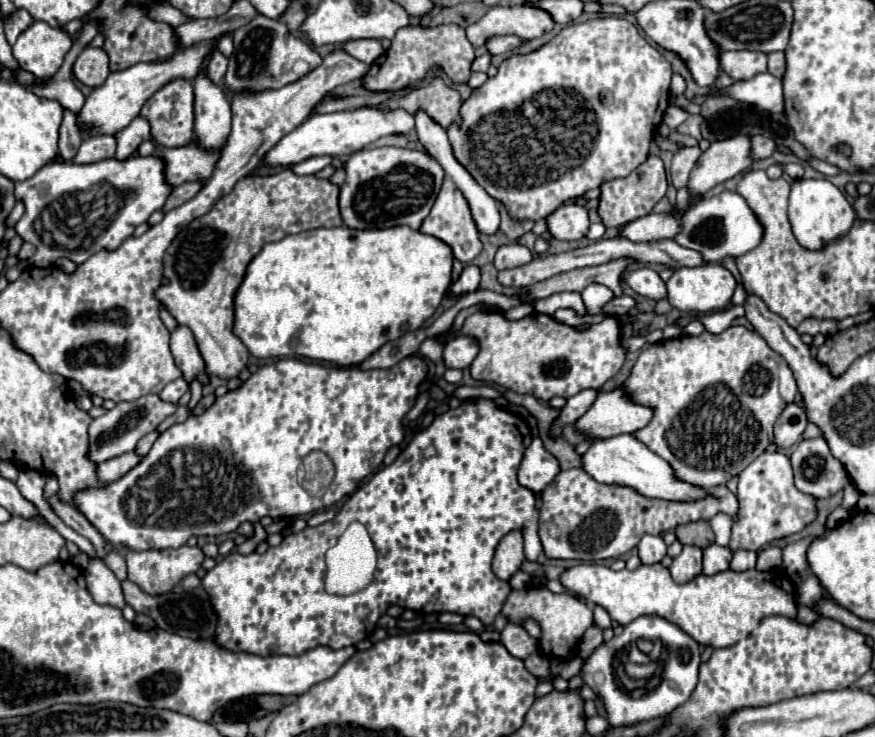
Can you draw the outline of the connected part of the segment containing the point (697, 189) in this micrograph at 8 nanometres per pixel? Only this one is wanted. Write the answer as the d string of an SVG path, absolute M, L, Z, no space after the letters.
M734 134L732 138L716 140L706 152L702 152L696 168L692 170L688 188L690 194L702 194L720 182L726 182L754 164L752 136Z

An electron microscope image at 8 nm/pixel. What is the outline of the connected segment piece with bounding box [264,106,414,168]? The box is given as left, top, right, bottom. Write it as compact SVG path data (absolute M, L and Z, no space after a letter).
M366 106L350 112L334 112L334 114L316 114L304 124L300 124L296 130L292 130L288 136L284 136L266 156L264 156L264 166L294 166L310 156L348 156L352 152L358 152L366 148L368 144L384 138L384 136L394 136L402 134L408 136L414 132L414 118L410 112L404 108L376 108L376 106Z

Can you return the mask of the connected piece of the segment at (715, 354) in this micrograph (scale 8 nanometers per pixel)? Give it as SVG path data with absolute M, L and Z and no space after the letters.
M730 326L722 334L682 334L672 340L650 344L640 352L624 386L636 402L654 408L654 418L648 426L636 432L636 438L668 460L680 480L702 488L728 484L730 478L738 476L752 460L766 452L774 444L774 424L778 416L790 402L794 402L798 392L788 364L756 330L748 330L746 326Z

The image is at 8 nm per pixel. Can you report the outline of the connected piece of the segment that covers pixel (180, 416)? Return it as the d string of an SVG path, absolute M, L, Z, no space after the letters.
M178 406L178 410L176 410L172 416L168 416L168 418L166 418L166 420L164 420L156 430L158 430L158 432L164 432L164 430L166 430L166 428L170 428L172 424L176 424L176 422L184 422L186 418L188 418L188 414L186 414L184 406Z

